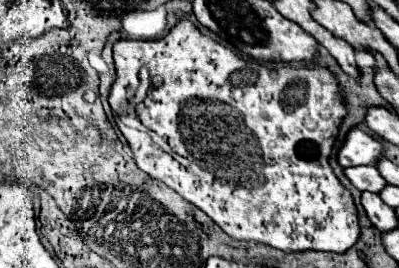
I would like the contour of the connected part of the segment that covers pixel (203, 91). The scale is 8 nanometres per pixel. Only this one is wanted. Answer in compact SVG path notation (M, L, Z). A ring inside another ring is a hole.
M188 20L176 24L160 40L116 42L114 64L118 78L112 84L108 102L114 110L120 132L126 136L134 152L136 166L142 172L164 182L184 200L206 212L234 240L254 240L284 252L346 252L354 246L360 236L356 206L352 194L340 184L328 164L344 108L338 98L338 82L326 68L282 66L278 70L270 70L260 62L242 60L230 48L200 34L200 30ZM142 66L148 66L152 84L148 96L144 98L144 106L132 110L130 98L140 86L138 70ZM218 102L232 108L216 108ZM152 132L164 138L172 152L180 154L186 164L180 164L164 152L152 140Z

